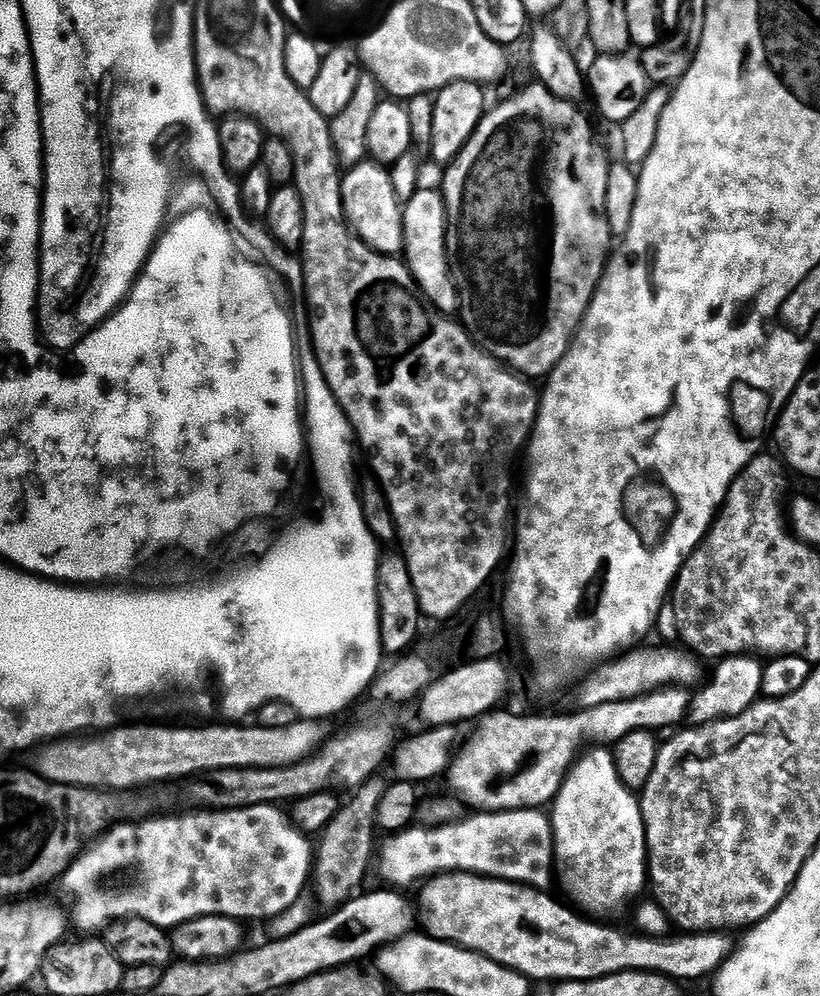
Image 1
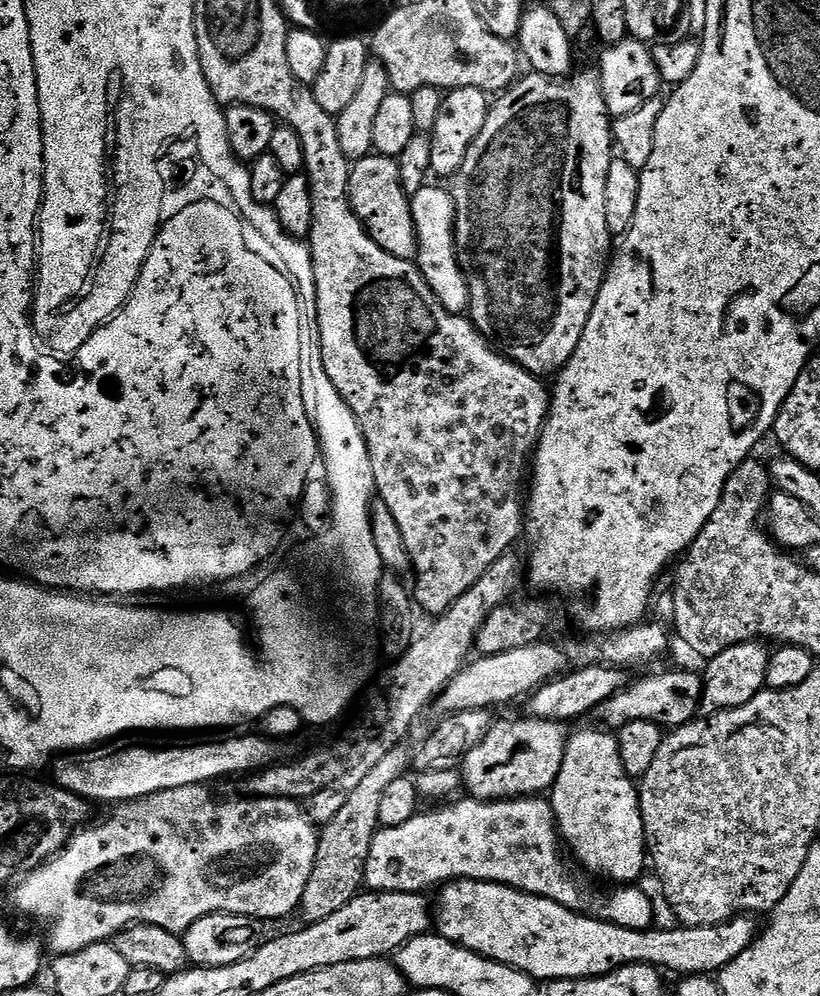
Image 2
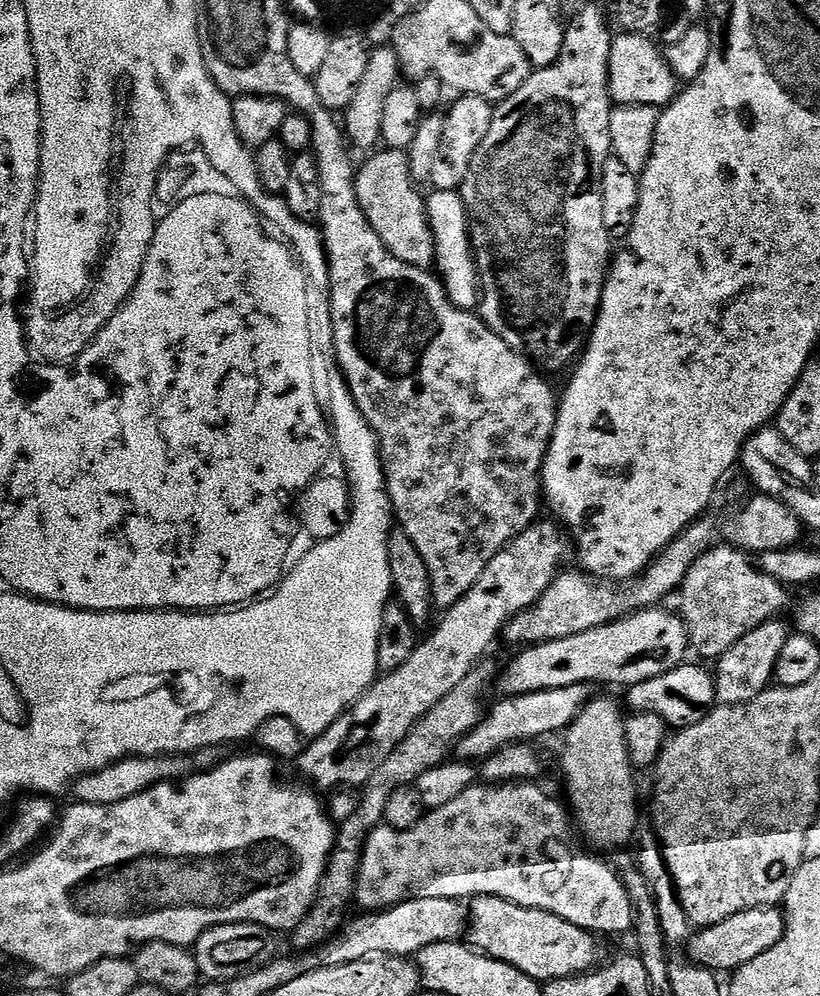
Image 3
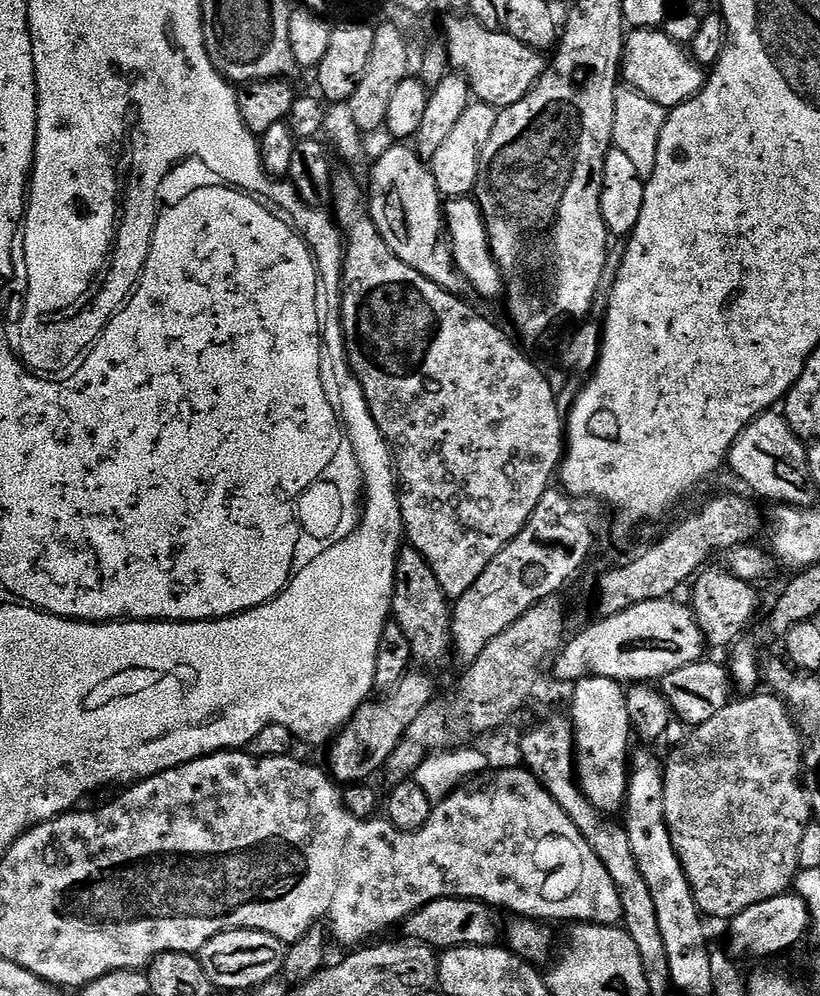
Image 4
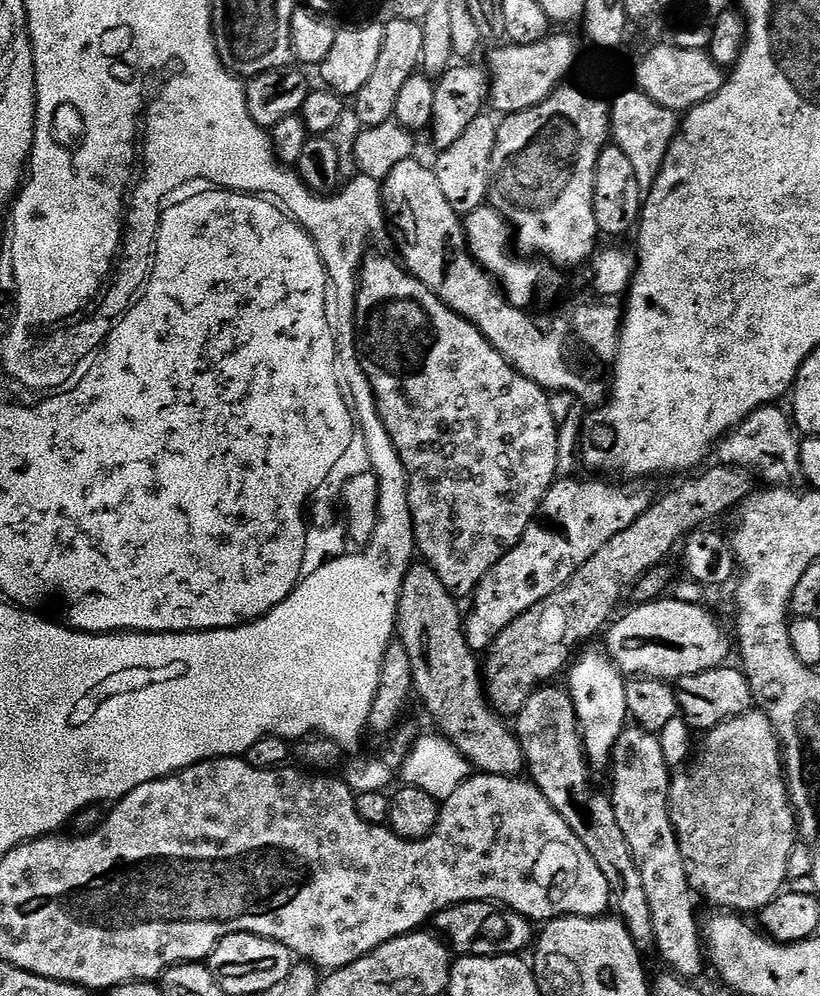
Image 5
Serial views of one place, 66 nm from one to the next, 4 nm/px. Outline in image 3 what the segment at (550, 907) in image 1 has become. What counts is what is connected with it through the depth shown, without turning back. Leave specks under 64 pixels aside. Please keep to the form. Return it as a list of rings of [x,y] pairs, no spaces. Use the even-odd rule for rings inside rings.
[[[493,896],[475,897],[469,905],[468,913],[469,927],[466,936],[469,945],[485,955],[522,970],[535,980],[565,980],[568,976],[591,972],[601,963],[601,941],[593,933],[572,925],[558,914],[518,906],[508,899]],[[779,907],[742,910],[742,914],[734,914],[734,918],[726,918],[726,922],[699,929],[687,941],[687,959],[717,974],[737,972],[742,966],[754,962],[758,954],[766,954],[766,950],[778,946],[778,942],[782,942],[787,925],[785,913]]]

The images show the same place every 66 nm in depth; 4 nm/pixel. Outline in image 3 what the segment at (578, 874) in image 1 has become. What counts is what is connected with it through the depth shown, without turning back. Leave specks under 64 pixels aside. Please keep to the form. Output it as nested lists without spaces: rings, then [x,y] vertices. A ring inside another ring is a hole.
[[[596,698],[585,705],[577,719],[567,727],[564,736],[568,736],[564,740],[564,780],[568,783],[569,800],[567,803],[575,823],[580,823],[585,838],[600,848],[624,848],[638,836],[636,823],[640,820],[640,812],[636,809],[636,784],[632,781],[634,769],[628,760],[624,721],[625,717],[620,716],[620,708],[614,701]]]

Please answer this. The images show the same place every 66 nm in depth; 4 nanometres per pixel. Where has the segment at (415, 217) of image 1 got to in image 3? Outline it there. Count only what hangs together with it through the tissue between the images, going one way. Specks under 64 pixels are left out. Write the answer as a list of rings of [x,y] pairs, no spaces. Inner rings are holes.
[[[433,191],[426,200],[428,224],[436,243],[435,271],[452,299],[452,304],[472,310],[480,303],[480,277],[476,275],[476,263],[472,257],[472,244],[468,241],[468,215],[459,191]]]

